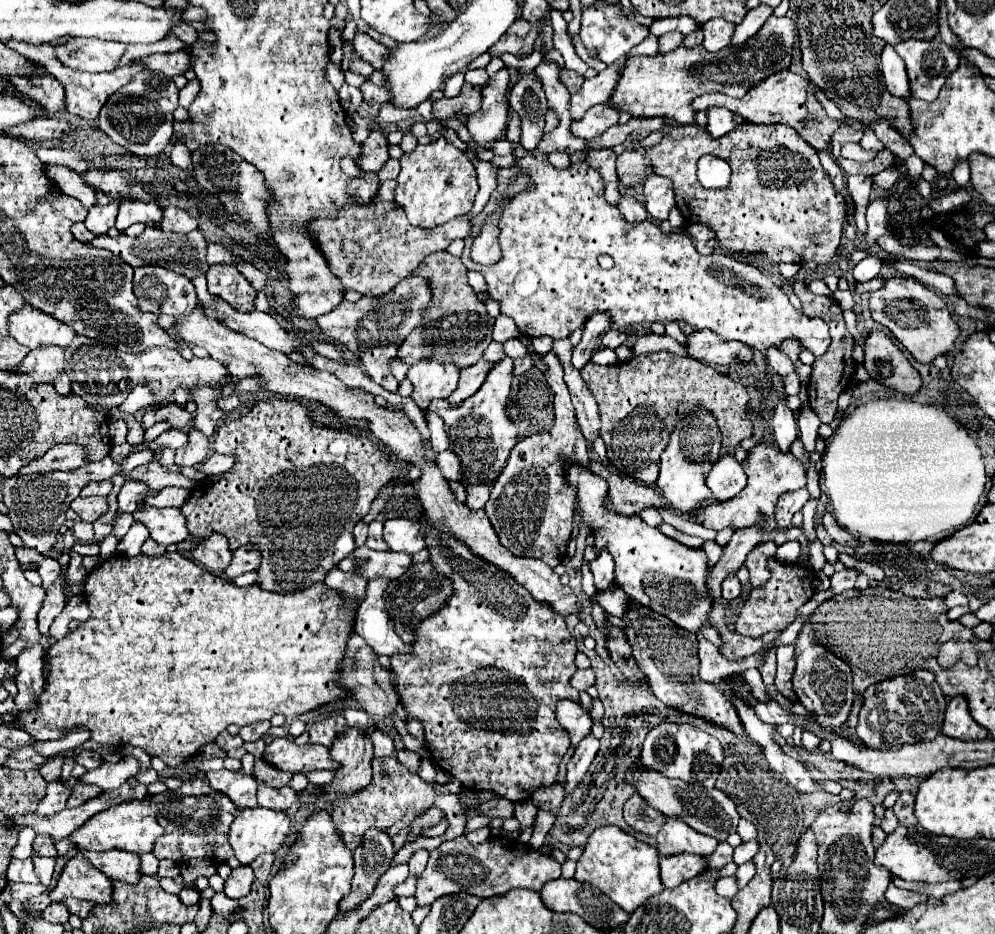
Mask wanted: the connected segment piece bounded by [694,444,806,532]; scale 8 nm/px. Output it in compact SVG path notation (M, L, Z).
M758 444L752 448L750 456L746 458L746 474L748 474L748 484L746 488L740 492L740 496L728 500L726 504L710 504L700 508L700 512L696 512L694 520L704 524L706 528L712 530L722 530L726 526L732 528L746 528L752 524L762 524L762 528L766 532L776 528L776 520L774 520L774 510L776 510L776 502L780 498L780 494L788 492L788 490L798 490L806 486L806 468L788 452L788 456L784 456L784 452L780 452L774 446L766 446L766 444Z

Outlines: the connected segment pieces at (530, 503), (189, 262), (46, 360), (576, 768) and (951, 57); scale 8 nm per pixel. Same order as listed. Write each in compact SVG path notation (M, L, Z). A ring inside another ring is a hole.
M556 352L542 356L546 364L546 382L554 392L556 422L546 434L532 434L510 452L508 464L494 482L490 500L486 502L486 514L500 536L500 542L516 554L544 560L550 568L558 566L566 556L566 546L574 526L576 488L566 480L566 464L588 466L586 440L576 422L576 414L570 402L568 388L564 384L564 368Z
M148 226L136 238L130 238L126 234L118 234L116 238L98 236L96 240L92 240L92 246L106 248L106 250L114 252L116 256L120 256L132 268L138 268L138 266L144 266L144 264L160 264L164 268L172 268L174 272L178 272L182 276L188 276L190 280L208 272L206 240L204 240L204 236L198 230L194 230L194 232L186 234L186 236L176 236L176 234L164 234L156 226Z
M54 344L34 348L22 360L18 370L28 372L38 382L54 382L56 372L64 370L64 350L60 346L54 346Z
M586 734L580 744L576 746L576 752L572 756L572 760L568 762L568 776L566 776L566 784L568 784L568 792L572 788L576 788L576 784L584 778L588 766L592 764L596 752L598 752L598 744L600 740L594 738L592 734Z
M940 38L902 40L894 44L894 50L906 62L912 96L928 102L938 96L948 74L958 68L960 62L956 50L944 44Z

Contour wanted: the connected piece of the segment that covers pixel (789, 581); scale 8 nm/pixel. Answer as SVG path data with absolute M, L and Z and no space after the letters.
M768 558L768 570L770 580L758 588L752 588L740 608L740 614L736 618L738 634L762 636L770 630L784 630L794 620L796 610L814 594L816 574L810 572L810 568L798 564L782 564L776 558Z

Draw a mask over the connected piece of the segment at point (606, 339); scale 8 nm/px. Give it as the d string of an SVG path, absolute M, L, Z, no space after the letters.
M608 330L606 334L602 334L602 346L606 348L618 348L620 344L626 344L630 332L622 332L622 330Z

